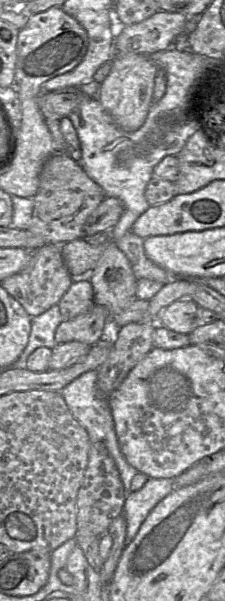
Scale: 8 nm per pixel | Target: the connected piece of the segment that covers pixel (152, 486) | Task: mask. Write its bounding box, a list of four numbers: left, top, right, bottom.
[122,478,174,545]

